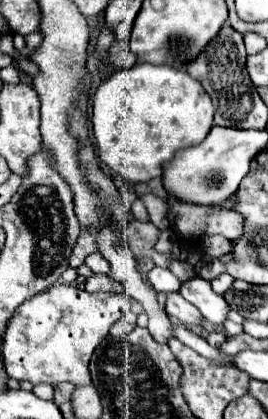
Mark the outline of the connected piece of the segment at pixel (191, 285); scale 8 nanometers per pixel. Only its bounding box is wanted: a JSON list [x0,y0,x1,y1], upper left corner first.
[180,277,228,323]

